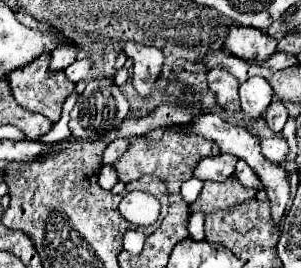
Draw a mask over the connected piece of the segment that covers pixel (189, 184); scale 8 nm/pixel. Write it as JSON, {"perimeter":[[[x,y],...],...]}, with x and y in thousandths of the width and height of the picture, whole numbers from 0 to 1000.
{"perimeter":[[[635,664],[635,672],[621,672],[621,679],[601,694],[601,724],[608,724],[608,739],[621,746],[625,765],[638,765],[641,746],[654,746],[668,701],[674,701],[674,679],[668,679],[661,664]]]}

